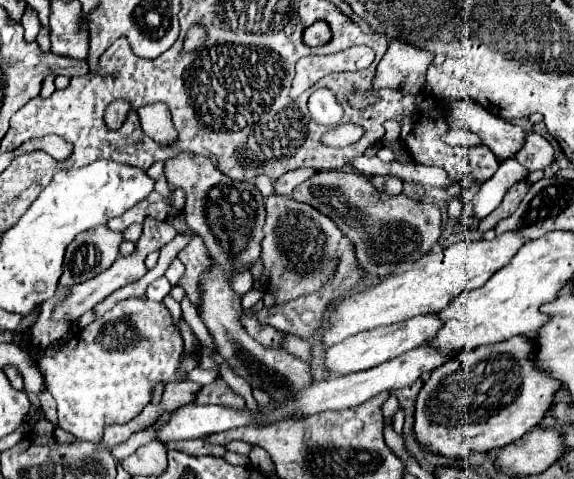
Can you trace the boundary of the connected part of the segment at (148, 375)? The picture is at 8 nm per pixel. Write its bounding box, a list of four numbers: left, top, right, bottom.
[38,298,184,442]

